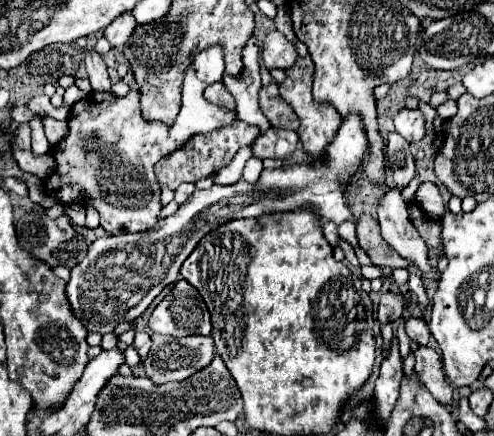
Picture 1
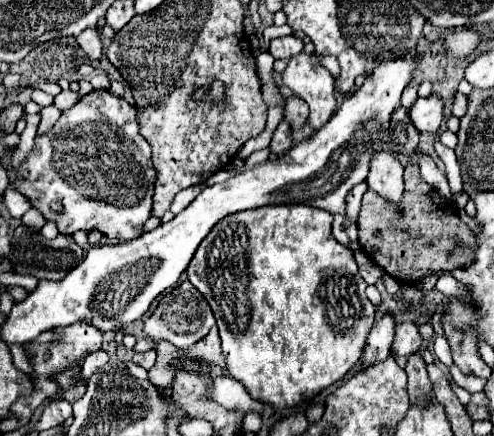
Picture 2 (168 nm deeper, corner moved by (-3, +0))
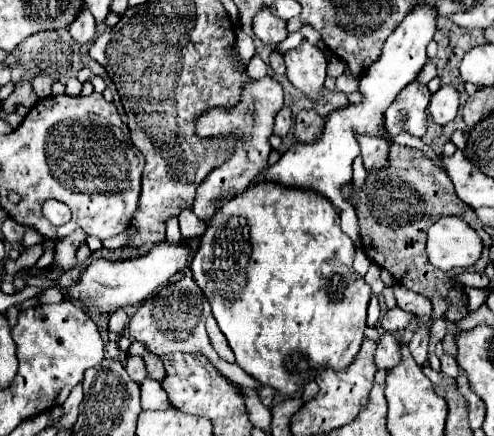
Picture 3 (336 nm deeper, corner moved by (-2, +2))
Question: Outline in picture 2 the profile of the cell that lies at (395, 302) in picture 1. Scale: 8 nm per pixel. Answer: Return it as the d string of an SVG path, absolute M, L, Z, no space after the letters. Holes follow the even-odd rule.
M390 312L384 314L374 324L374 328L368 334L366 352L362 354L362 364L364 366L368 366L372 362L378 362L378 360L384 360L384 358L390 356L390 342L394 340L394 328L396 328L396 322L394 322L394 316Z

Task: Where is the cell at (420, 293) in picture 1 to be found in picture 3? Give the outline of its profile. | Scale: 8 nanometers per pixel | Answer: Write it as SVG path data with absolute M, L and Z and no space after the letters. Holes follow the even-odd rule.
M443 354L443 356L441 356L441 370L443 370L443 374L453 376L453 378L457 378L459 372L461 372L461 368L459 368L457 362L455 362L455 358L449 356L449 354Z

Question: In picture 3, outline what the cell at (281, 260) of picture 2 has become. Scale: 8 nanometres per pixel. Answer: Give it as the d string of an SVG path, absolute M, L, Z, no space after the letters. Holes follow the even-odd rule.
M263 180L221 204L201 236L191 272L209 300L237 364L261 384L275 388L283 396L293 396L301 380L309 380L311 368L331 366L341 370L359 352L367 328L371 288L353 270L353 258L355 244L341 232L339 214L327 196Z

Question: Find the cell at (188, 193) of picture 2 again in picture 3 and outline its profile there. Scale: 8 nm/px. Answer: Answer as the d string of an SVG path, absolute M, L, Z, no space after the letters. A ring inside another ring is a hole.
M185 210L179 214L179 226L183 236L201 236L205 230L205 224L191 210Z

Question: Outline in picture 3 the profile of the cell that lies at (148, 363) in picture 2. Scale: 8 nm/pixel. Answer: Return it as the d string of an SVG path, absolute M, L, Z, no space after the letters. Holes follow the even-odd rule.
M129 356L129 358L127 358L127 366L125 366L125 370L127 370L127 374L131 376L131 380L135 380L137 384L141 384L143 378L147 376L147 372L145 372L145 364L143 364L143 360L141 360L139 356Z

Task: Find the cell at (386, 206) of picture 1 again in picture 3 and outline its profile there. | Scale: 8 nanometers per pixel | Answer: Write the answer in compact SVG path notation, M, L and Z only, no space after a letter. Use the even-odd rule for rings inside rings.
M359 136L357 142L359 142L363 164L365 164L367 170L377 170L377 168L387 166L389 144L383 138L379 138L379 136Z

